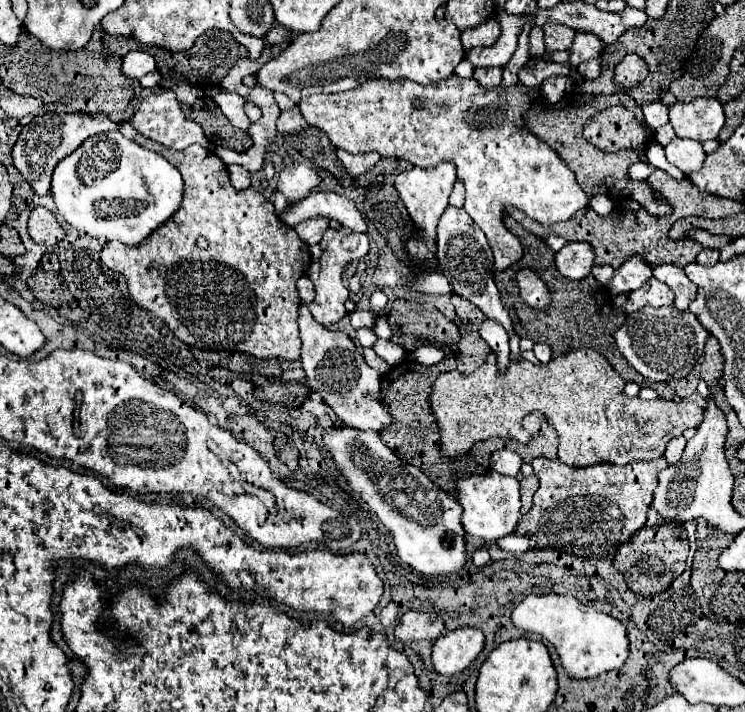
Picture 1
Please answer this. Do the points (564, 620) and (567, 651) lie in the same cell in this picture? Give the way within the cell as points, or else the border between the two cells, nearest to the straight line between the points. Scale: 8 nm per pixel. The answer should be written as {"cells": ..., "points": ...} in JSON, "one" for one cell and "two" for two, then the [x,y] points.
{"cells":"one","points":[[570,636]]}

